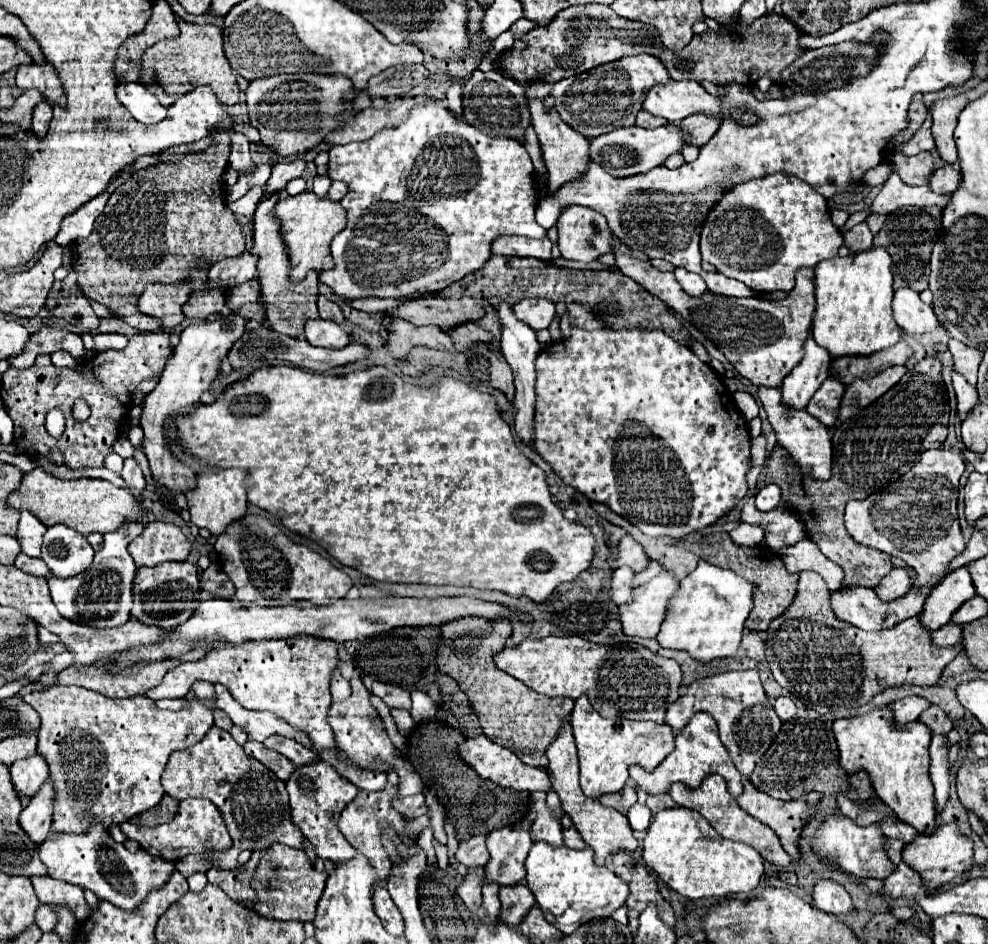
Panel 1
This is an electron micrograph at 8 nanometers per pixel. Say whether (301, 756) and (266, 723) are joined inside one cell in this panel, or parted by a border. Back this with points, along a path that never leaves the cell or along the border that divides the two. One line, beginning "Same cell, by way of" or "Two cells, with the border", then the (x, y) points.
Two cells, with the border (263, 743), (267, 738), (278, 734), (292, 738), (306, 746), (309, 750), (314, 751)

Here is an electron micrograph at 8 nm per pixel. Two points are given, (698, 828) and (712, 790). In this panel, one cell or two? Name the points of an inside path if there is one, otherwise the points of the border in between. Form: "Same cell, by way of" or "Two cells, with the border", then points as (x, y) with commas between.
Two cells, with the border (676, 807), (695, 810), (723, 838), (733, 842), (748, 844), (752, 849), (756, 850), (756, 853), (759, 853), (764, 858), (764, 861)

